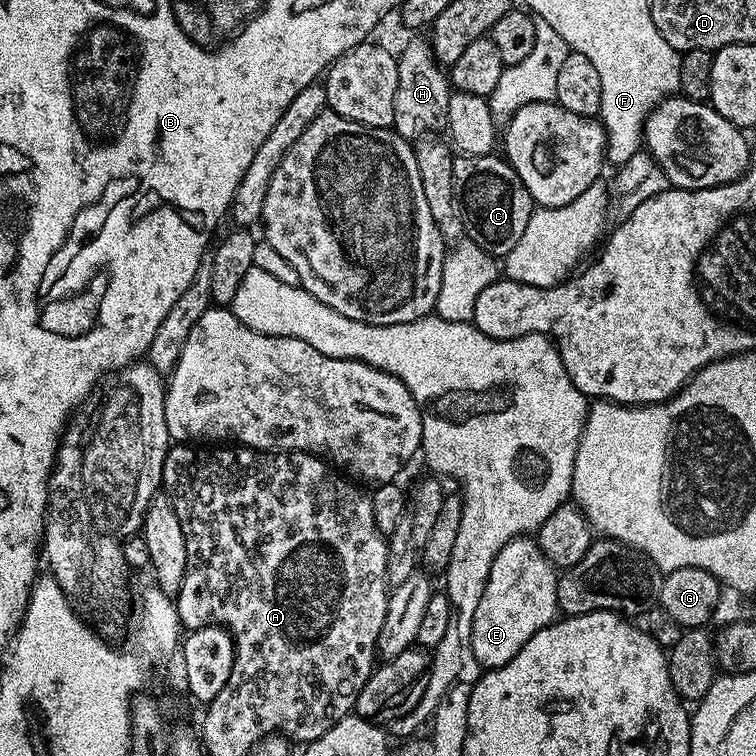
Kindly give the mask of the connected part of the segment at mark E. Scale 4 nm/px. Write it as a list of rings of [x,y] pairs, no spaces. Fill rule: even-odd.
[[[517,538],[511,540],[494,558],[492,569],[486,582],[486,590],[482,590],[482,599],[478,601],[478,610],[474,610],[474,622],[472,623],[472,645],[474,646],[474,658],[478,658],[481,669],[501,668],[530,642],[530,638],[538,630],[542,630],[548,624],[557,619],[556,607],[556,582],[557,569],[551,560],[544,556],[544,551],[539,543],[532,538]]]

